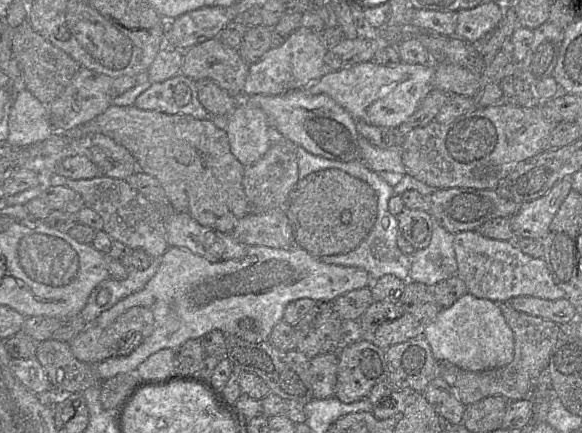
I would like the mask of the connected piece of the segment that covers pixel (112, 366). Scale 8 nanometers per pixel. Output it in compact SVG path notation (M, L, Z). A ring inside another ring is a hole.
M297 245L287 248L248 246L243 258L220 262L210 262L186 248L168 247L161 257L159 269L149 282L139 291L119 300L94 322L95 325L106 328L128 309L142 306L150 309L153 314L153 332L143 338L140 345L130 354L111 357L96 364L96 371L101 381L118 374L135 374L138 366L152 354L162 349L174 349L190 339L202 339L214 330L251 343L267 341L274 326L283 321L285 308L290 302L298 299L333 302L340 295L354 289L371 287L372 282L368 272L362 268L325 263Z

